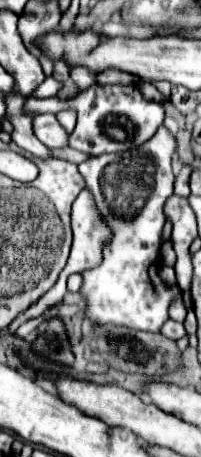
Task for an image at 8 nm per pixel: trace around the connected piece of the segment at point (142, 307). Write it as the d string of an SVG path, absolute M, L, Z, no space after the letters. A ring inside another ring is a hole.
M160 126L160 130L138 148L102 154L78 164L88 190L94 194L100 216L114 230L112 242L104 248L102 264L82 274L84 286L80 294L86 296L86 318L92 324L158 332L168 320L168 306L176 290L160 280L158 260L166 222L164 204L174 194L174 174L170 166L174 152L174 136L166 126Z

